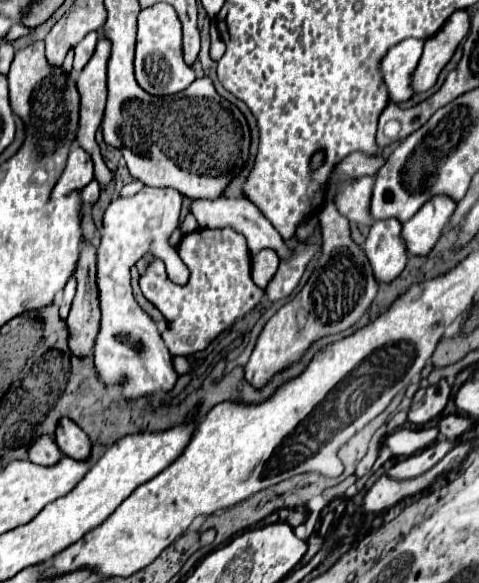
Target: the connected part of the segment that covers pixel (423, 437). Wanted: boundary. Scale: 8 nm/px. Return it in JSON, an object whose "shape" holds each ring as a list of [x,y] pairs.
{"shape":[[[402,428],[386,438],[386,446],[392,450],[394,456],[412,456],[418,450],[432,446],[438,440],[438,428],[422,428],[422,430],[408,430]]]}

